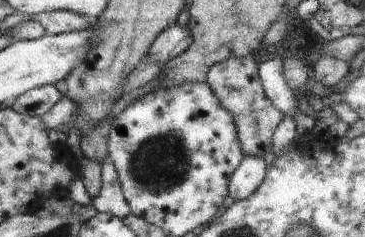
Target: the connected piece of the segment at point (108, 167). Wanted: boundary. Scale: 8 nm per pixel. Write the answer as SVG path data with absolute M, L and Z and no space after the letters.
M102 163L102 185L99 195L92 198L91 205L98 211L110 213L119 219L130 214L130 207L123 195L119 177L112 163Z

